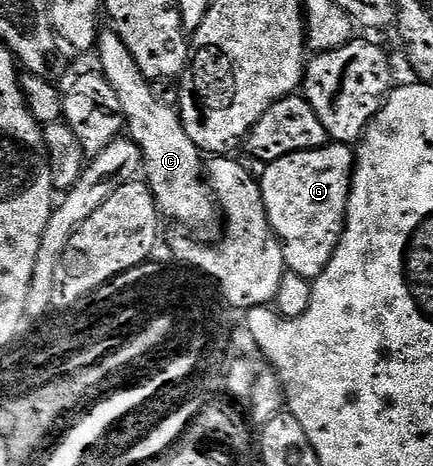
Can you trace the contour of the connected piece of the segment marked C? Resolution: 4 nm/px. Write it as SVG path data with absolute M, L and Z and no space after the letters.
M102 32L97 39L96 53L98 59L101 60L100 72L105 74L107 83L111 83L115 95L119 95L119 107L123 107L128 136L141 148L143 177L153 193L153 201L157 204L160 216L162 218L170 217L171 220L178 221L179 224L186 225L189 229L203 228L212 221L213 213L215 217L215 202L203 176L203 154L195 143L191 143L181 122L180 112L167 107L167 103L163 103L157 96L156 88L148 77L141 74L131 51L127 51L127 47L118 33Z

